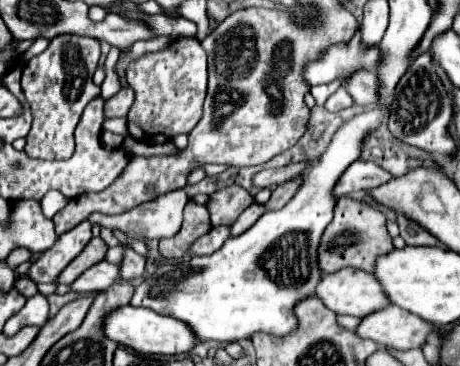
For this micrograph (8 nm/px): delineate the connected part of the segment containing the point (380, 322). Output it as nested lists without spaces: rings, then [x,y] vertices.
[[[393,304],[361,318],[359,326],[355,328],[357,336],[395,350],[419,348],[431,332],[435,332],[433,324],[419,320],[415,314]]]

